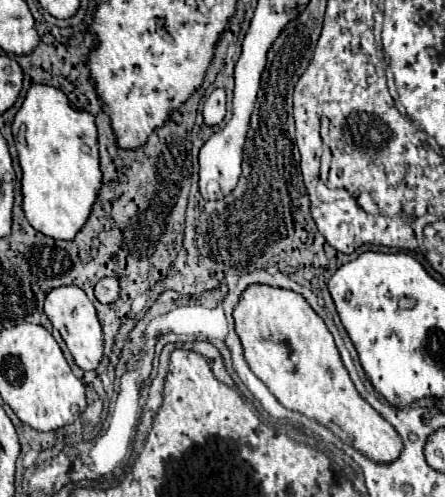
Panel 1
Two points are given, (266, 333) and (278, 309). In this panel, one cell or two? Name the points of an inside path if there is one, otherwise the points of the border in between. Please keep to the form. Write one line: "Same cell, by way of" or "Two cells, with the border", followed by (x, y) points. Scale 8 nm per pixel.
Same cell, by way of (263, 328)

